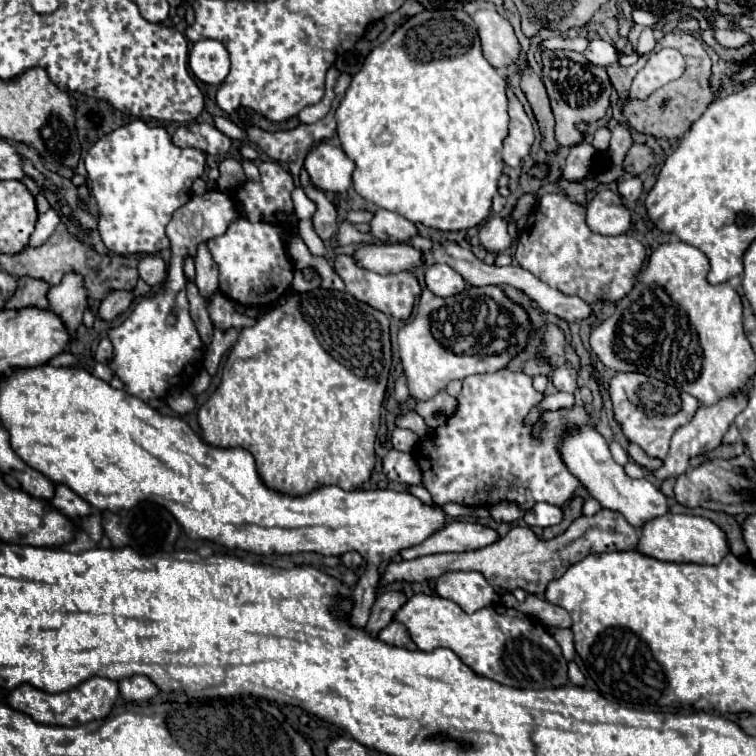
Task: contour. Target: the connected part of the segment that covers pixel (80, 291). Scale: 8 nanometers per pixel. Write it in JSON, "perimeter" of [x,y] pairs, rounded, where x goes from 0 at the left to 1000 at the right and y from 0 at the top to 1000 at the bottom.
{"perimeter":[[[87,361],[82,372],[63,385],[66,409],[82,419],[87,433],[98,440],[108,427],[111,409],[116,403],[116,388],[111,380],[111,366],[106,361]]]}

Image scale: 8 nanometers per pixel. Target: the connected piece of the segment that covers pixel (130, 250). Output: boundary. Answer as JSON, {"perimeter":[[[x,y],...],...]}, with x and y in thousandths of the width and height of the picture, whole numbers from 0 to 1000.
{"perimeter":[[[180,157],[130,184],[111,216],[122,258],[132,274],[130,306],[138,324],[156,337],[204,337],[225,329],[220,298],[228,282],[251,266],[251,247],[270,229],[272,205],[262,197],[233,194],[217,168],[198,168]]]}

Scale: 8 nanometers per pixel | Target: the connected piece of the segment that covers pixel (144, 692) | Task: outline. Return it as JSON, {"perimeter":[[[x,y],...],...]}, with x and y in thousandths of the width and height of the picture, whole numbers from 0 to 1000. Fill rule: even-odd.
{"perimeter":[[[188,893],[161,898],[156,901],[156,909],[159,909],[159,919],[167,927],[193,927],[209,917],[209,909],[196,896],[188,896]]]}

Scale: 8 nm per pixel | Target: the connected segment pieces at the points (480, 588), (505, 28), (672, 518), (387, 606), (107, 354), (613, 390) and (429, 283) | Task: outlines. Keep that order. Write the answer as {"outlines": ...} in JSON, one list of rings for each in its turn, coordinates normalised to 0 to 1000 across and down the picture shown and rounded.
{"outlines":[[[[595,755],[579,763],[577,784],[601,795],[616,811],[627,811],[659,795],[651,774],[630,755]]],[[[632,12],[627,28],[635,41],[640,75],[656,91],[672,91],[688,83],[688,57],[672,25],[656,12]]],[[[881,679],[876,684],[860,687],[847,700],[847,713],[841,729],[865,737],[870,742],[889,742],[889,745],[931,745],[931,747],[950,747],[952,739],[966,729],[960,718],[960,708],[950,694],[939,687],[921,684],[921,681],[892,681]]],[[[508,782],[492,800],[489,821],[484,827],[484,837],[497,843],[516,821],[519,813],[537,798],[537,787],[532,782]]],[[[135,448],[135,451],[132,451],[132,456],[130,456],[130,462],[127,462],[124,475],[127,475],[127,478],[132,478],[132,480],[143,480],[143,478],[148,475],[148,456],[146,456],[146,451],[143,451],[143,448]]],[[[815,493],[807,504],[807,525],[812,533],[812,554],[820,560],[823,573],[844,586],[860,604],[878,607],[886,594],[886,578],[894,567],[907,562],[918,552],[926,530],[907,517],[881,509],[878,504],[854,499],[849,493]]],[[[577,348],[563,356],[563,380],[579,393],[595,393],[611,388],[616,372],[590,348]]]]}

